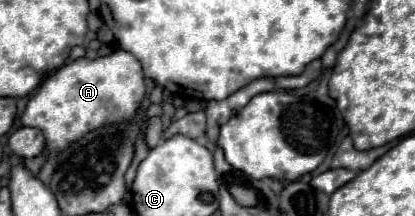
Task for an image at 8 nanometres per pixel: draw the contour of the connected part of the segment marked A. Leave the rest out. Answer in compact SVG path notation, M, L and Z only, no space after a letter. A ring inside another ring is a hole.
M116 50L108 56L88 60L78 58L56 70L38 92L30 98L22 124L32 124L40 128L46 136L46 146L56 154L68 144L76 142L84 132L100 128L100 124L112 124L130 120L136 114L140 100L144 98L144 74L140 62L124 50Z

